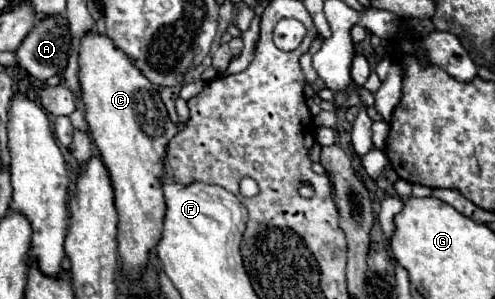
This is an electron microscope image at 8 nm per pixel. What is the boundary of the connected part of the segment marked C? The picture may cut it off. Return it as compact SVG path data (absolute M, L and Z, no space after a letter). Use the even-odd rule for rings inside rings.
M89 30L81 36L79 42L79 88L81 88L81 102L85 108L85 120L91 130L91 138L95 148L109 172L111 186L115 190L115 208L117 208L117 242L119 242L119 256L121 268L131 276L137 276L139 270L147 264L149 250L159 242L161 228L163 228L163 212L165 200L159 188L159 174L163 174L163 156L165 148L175 136L177 128L169 120L165 104L159 98L159 88L151 84L143 72L135 66L133 58L117 48L117 44L95 30Z

